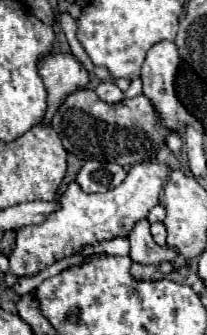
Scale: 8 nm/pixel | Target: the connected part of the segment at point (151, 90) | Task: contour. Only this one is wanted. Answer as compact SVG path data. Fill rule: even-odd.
M172 41L156 43L142 65L142 81L144 95L154 103L160 113L160 123L168 129L178 129L180 123L176 119L178 99L174 93L174 77L180 63L178 49Z

